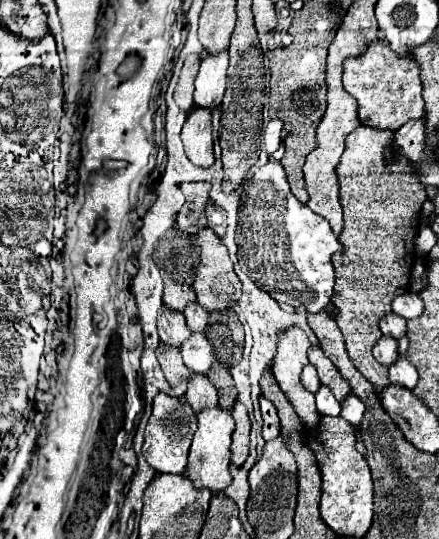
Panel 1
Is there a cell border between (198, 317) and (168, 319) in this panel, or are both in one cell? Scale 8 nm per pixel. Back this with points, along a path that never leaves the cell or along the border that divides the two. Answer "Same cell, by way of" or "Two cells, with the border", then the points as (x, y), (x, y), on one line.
Two cells, with the border (183, 311), (183, 314), (185, 315), (187, 321), (187, 326), (189, 327), (189, 330), (192, 333)

